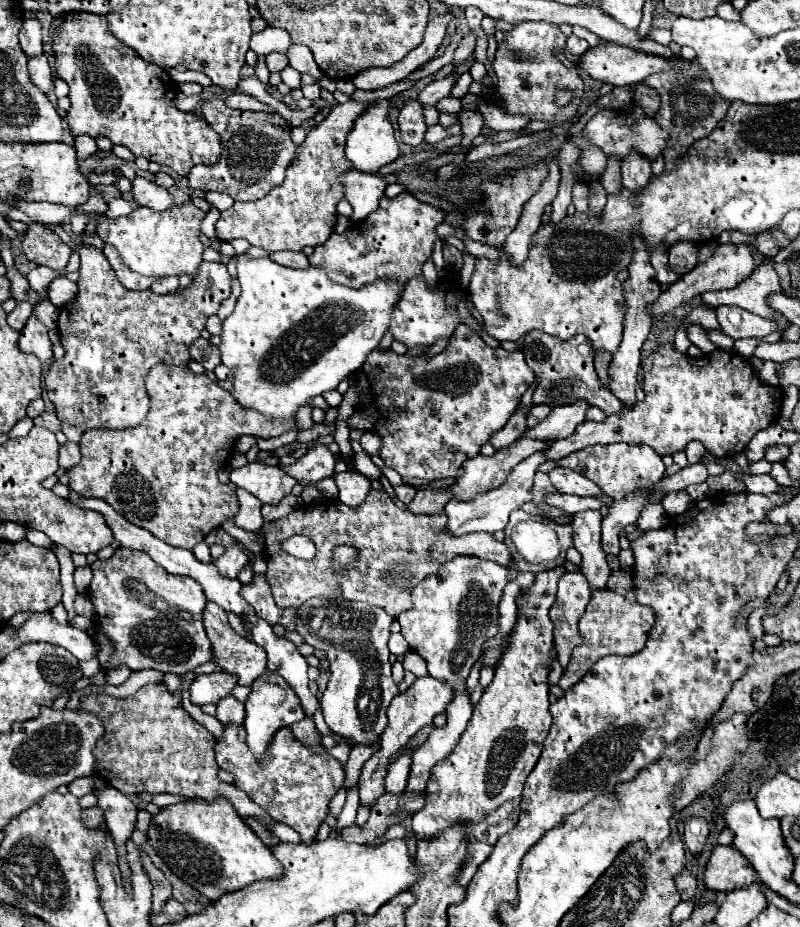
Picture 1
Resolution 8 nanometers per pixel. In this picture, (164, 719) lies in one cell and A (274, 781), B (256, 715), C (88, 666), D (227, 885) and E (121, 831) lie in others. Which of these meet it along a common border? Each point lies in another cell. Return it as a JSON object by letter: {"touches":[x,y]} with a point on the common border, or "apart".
{"A":{"touches":[253,801]},"B":"apart","C":"apart","D":{"touches":[215,801]},"E":{"touches":[116,788]}}

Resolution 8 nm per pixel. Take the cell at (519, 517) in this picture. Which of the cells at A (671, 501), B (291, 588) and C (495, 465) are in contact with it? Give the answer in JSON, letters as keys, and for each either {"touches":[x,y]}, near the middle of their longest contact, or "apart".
{"A":"apart","B":{"touches":[511,553]},"C":"apart"}

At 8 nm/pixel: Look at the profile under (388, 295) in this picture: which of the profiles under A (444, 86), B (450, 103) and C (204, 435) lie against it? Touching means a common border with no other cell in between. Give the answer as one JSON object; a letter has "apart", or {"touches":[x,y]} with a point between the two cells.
{"A":"apart","B":"apart","C":{"touches":[256,412]}}

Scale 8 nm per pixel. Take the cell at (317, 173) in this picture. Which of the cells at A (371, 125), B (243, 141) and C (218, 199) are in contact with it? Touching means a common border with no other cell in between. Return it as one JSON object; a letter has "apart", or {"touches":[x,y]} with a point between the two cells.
{"A":{"touches":[347,137]},"B":{"touches":[276,186]},"C":{"touches":[228,208]}}

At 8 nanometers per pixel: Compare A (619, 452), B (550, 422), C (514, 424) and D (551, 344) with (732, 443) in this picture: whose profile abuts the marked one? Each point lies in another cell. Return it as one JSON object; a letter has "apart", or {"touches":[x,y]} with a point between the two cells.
{"A":{"touches":[611,443]},"B":{"touches":[569,435]},"C":"apart","D":{"touches":[617,411]}}

